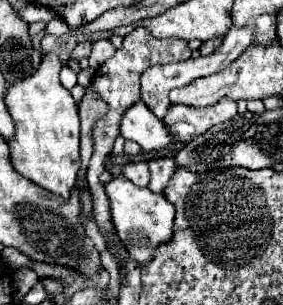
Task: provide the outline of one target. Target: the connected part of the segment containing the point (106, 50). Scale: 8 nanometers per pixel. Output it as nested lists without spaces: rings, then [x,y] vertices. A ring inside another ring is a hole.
[[[99,39],[93,43],[93,51],[89,57],[89,67],[97,69],[103,61],[107,61],[109,57],[115,55],[115,47],[109,43],[109,39]]]

